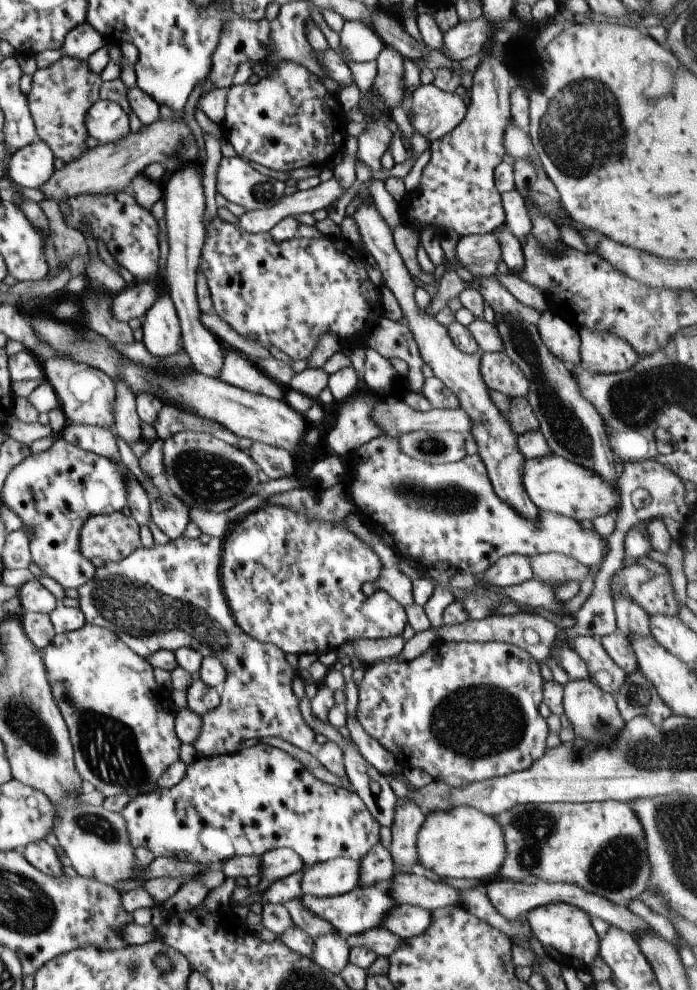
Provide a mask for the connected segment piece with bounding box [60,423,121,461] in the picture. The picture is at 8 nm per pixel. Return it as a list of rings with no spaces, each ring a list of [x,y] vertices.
[[[65,424],[66,428],[60,437],[68,444],[79,446],[88,452],[114,461],[121,460],[116,436],[109,429],[100,426]]]

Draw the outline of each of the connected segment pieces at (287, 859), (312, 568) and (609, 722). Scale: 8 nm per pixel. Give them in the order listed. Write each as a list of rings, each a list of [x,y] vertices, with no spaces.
[[[279,848],[260,856],[260,877],[274,882],[288,878],[304,868],[303,860],[291,848]]]
[[[265,504],[235,521],[224,537],[219,570],[220,582],[235,621],[248,636],[256,638],[260,642],[272,643],[286,654],[301,656],[302,654],[317,653],[321,655],[328,651],[337,651],[345,642],[356,641],[360,638],[374,638],[376,640],[402,635],[404,625],[408,624],[405,608],[393,600],[387,592],[384,592],[384,589],[379,588],[370,596],[366,596],[362,590],[367,582],[378,581],[379,574],[382,572],[381,554],[382,551],[379,548],[362,542],[356,534],[352,534],[346,528],[345,521],[330,524],[330,522],[322,522],[322,520],[308,520],[308,516],[304,516],[302,512],[294,512],[284,506]]]
[[[569,678],[568,684],[563,684],[563,686],[564,712],[572,723],[576,736],[588,740],[590,744],[596,744],[598,748],[608,748],[614,742],[614,738],[620,734],[624,724],[626,724],[612,694],[604,692],[591,679],[574,680]]]

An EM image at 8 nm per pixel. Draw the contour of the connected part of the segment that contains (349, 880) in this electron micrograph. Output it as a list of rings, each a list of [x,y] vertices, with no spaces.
[[[335,858],[316,863],[302,872],[300,888],[304,895],[333,897],[354,890],[360,882],[360,861]]]

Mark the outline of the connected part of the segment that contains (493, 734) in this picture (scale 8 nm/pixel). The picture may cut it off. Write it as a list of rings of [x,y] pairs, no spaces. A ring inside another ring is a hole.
[[[438,641],[426,652],[420,654],[417,658],[410,662],[396,662],[396,660],[388,660],[387,658],[380,660],[371,665],[365,665],[364,678],[358,684],[359,702],[356,710],[358,722],[362,724],[362,728],[374,738],[378,740],[388,752],[391,752],[397,763],[404,769],[420,769],[432,776],[434,781],[446,782],[452,788],[464,788],[472,782],[480,782],[480,780],[490,780],[490,778],[502,778],[508,774],[522,772],[528,770],[536,760],[540,760],[547,749],[547,738],[549,726],[546,719],[540,715],[538,706],[543,701],[543,684],[544,679],[540,673],[540,664],[526,650],[522,650],[519,646],[498,642],[446,642]]]

